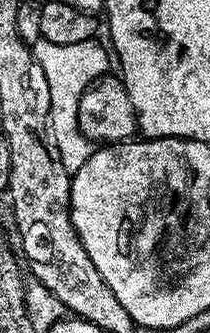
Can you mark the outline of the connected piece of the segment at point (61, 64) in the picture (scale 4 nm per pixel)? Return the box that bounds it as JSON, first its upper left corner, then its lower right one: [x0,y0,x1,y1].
[31,40,110,176]

